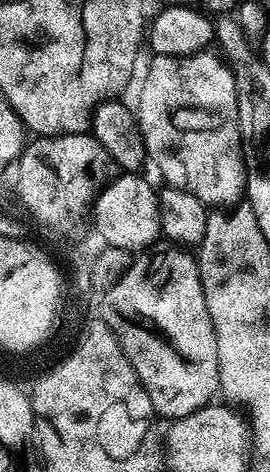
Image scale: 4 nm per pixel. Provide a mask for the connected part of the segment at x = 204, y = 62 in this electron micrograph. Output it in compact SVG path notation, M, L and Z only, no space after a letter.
M200 52L174 58L156 54L139 90L137 117L146 157L155 161L166 185L193 192L208 208L225 208L244 197L247 169L243 163L243 143L239 136L237 88L229 66L218 53Z

